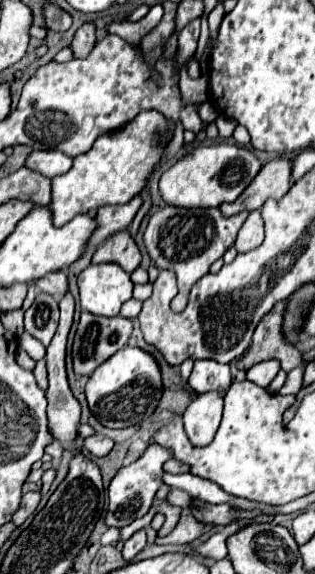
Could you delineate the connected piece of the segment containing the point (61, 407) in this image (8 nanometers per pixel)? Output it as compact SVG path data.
M66 293L60 299L60 323L56 329L56 335L52 339L52 343L46 347L46 367L48 367L48 381L50 387L46 391L46 399L48 399L48 421L50 421L50 431L54 435L54 439L58 439L64 445L74 445L76 441L76 427L80 421L80 403L74 399L70 387L68 387L68 379L66 379L66 367L64 367L64 357L66 357L66 341L68 341L68 331L72 327L72 315L74 315L74 297L72 293Z

